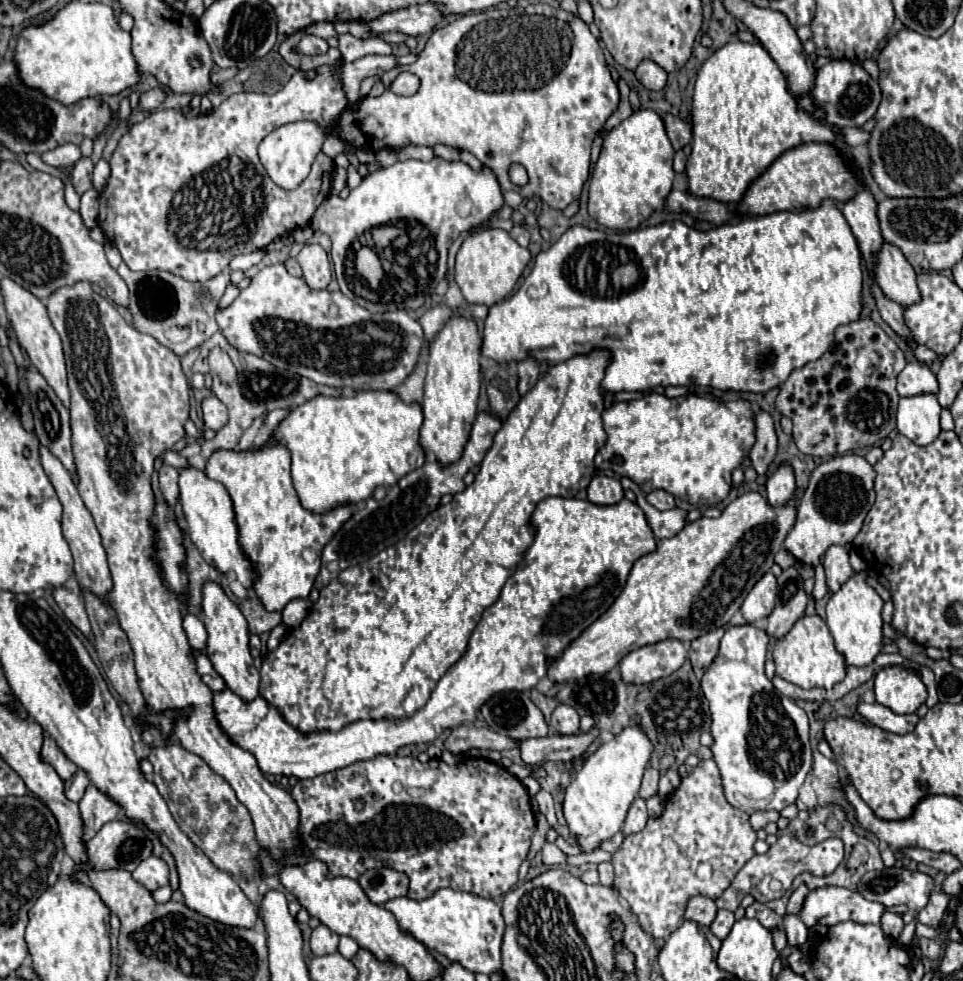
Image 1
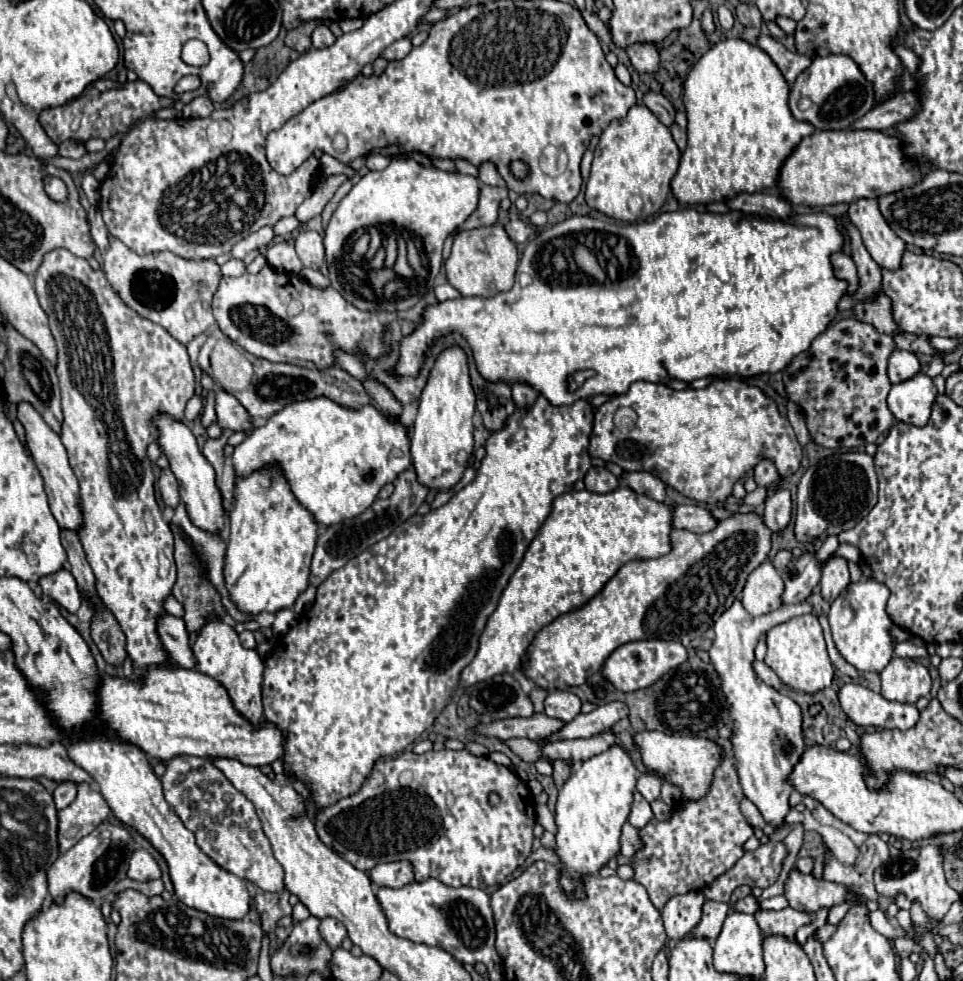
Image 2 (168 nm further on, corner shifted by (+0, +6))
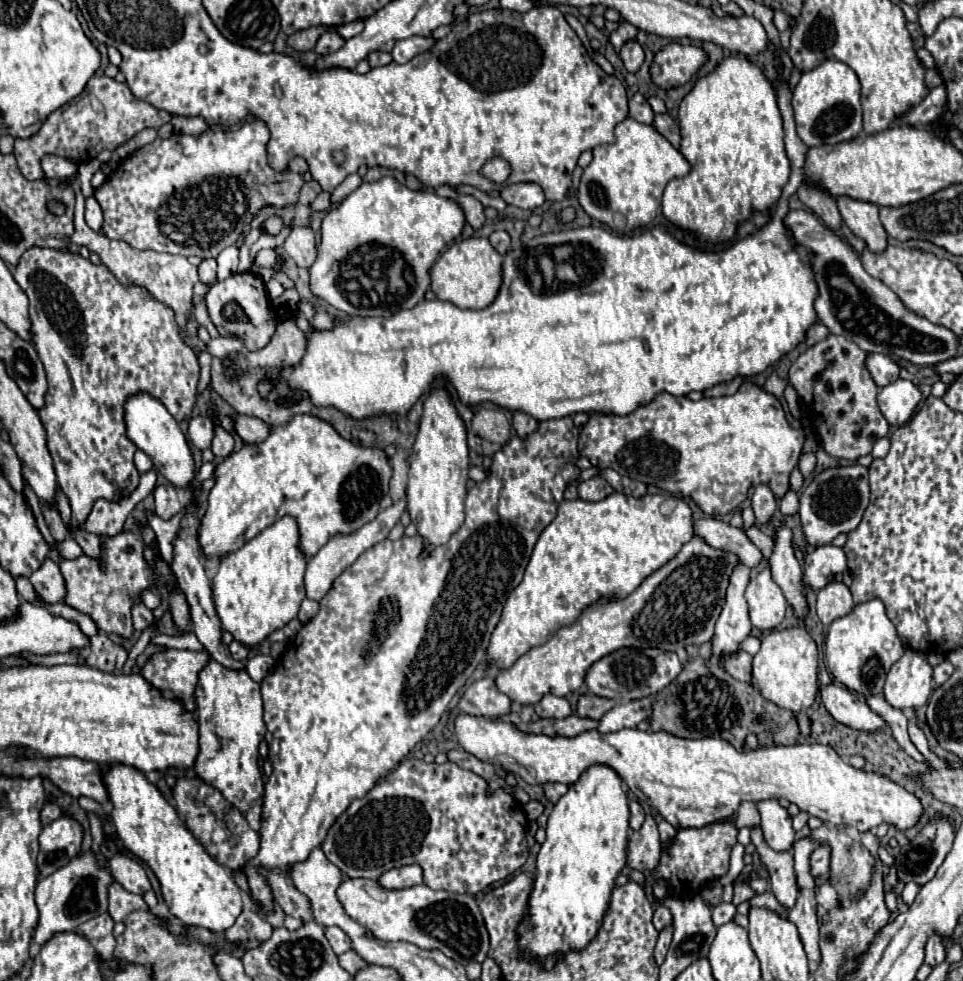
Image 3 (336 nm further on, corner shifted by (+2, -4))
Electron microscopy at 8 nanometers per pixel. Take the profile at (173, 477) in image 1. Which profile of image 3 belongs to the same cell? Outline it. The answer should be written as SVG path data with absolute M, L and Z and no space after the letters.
M172 484L170 486L156 486L154 498L156 498L156 510L154 512L162 520L170 520L174 514L178 514L182 510L180 500L178 500L178 492Z

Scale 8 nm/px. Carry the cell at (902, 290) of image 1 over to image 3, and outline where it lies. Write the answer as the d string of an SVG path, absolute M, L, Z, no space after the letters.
M836 196L838 210L848 228L866 242L872 252L882 252L886 242L886 230L878 220L878 206L872 202L854 200L850 196Z

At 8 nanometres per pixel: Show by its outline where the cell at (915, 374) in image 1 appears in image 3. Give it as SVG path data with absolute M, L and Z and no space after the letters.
M868 354L868 360L864 364L872 376L872 380L882 388L890 382L894 382L898 378L900 368L896 366L896 362L892 362L886 354Z

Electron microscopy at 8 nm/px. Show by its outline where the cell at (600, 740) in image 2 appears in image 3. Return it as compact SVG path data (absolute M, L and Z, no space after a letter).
M458 714L454 718L454 732L458 744L472 756L492 766L500 766L508 772L518 774L530 786L548 784L548 782L562 782L562 784L576 784L578 778L594 764L610 766L622 782L636 794L642 806L650 806L660 812L660 816L670 822L676 830L680 828L704 828L716 822L734 822L740 802L746 800L770 800L770 798L786 798L788 802L796 804L800 810L808 812L810 816L820 818L822 822L832 824L850 824L860 832L874 830L878 824L888 822L896 828L904 830L918 822L922 814L920 800L906 792L902 786L894 784L888 778L882 778L874 772L858 770L846 764L830 746L824 744L796 744L796 746L772 746L772 748L756 748L740 752L728 740L704 738L704 740L680 740L668 732L642 732L638 728L624 728L620 732L602 734L598 730L582 732L580 736L544 736L544 734L530 734L522 732L512 722L502 720L488 720L486 716L468 716Z

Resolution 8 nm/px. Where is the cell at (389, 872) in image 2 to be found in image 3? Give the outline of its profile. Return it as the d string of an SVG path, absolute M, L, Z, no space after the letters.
M418 864L410 866L400 866L384 872L378 882L388 888L388 890L398 890L398 888L410 888L416 884L422 884L422 868Z

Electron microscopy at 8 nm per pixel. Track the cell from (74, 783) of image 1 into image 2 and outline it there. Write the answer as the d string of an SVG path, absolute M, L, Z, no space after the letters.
M60 782L56 786L56 790L54 790L54 802L56 802L58 810L66 808L74 798L76 798L76 784L74 782Z

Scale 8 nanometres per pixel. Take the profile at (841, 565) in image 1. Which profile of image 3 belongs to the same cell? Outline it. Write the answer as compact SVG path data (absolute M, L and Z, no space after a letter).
M832 582L818 592L816 612L824 626L830 626L840 616L846 616L852 608L854 608L852 594L848 586L844 586L842 582Z

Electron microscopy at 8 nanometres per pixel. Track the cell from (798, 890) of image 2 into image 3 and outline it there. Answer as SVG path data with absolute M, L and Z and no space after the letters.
M760 826L750 828L750 838L752 838L752 844L756 846L756 852L760 856L762 868L770 876L770 888L772 888L774 896L786 908L794 908L796 898L798 898L798 886L796 886L796 876L794 876L792 854L790 852L786 852L786 854L774 852L764 842L764 836L762 836Z

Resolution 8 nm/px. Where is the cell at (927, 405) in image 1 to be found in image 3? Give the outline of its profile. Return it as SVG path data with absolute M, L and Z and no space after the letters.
M902 378L878 390L878 406L890 426L906 424L912 418L920 400L922 394L918 386Z

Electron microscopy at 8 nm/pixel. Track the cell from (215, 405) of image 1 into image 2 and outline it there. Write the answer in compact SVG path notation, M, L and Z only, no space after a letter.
M220 390L216 394L216 416L218 416L218 426L220 428L230 428L234 432L238 430L252 430L252 420L244 406L228 392Z

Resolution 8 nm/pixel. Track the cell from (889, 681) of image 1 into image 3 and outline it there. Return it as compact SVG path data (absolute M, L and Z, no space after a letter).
M908 648L888 672L884 698L898 710L914 710L928 702L932 688L932 666L928 658Z

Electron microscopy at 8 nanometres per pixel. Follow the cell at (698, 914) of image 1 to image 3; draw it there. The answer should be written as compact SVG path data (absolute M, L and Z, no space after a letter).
M656 906L652 922L654 922L654 928L656 928L656 930L662 930L664 926L672 924L672 914L670 914L670 910L664 908L664 906Z

